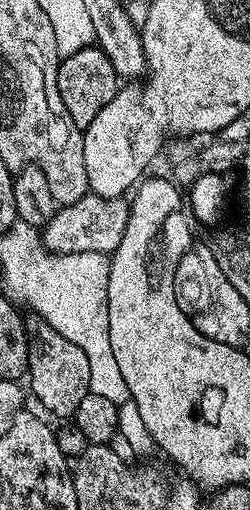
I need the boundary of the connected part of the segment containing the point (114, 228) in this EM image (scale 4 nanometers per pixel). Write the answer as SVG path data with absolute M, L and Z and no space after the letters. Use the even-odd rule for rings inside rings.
M85 194L75 203L60 206L47 224L41 228L43 246L48 251L65 253L101 253L110 256L121 245L125 225L129 221L131 208L126 198L106 199L100 195Z

